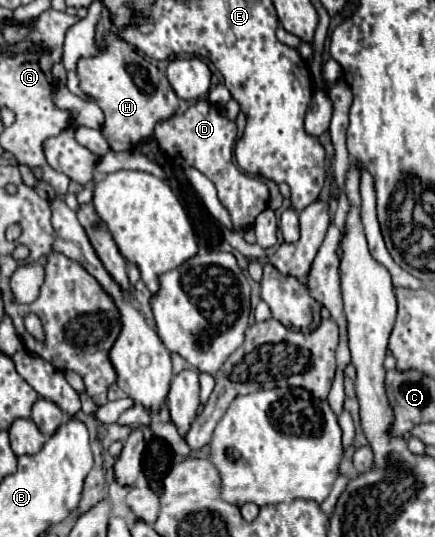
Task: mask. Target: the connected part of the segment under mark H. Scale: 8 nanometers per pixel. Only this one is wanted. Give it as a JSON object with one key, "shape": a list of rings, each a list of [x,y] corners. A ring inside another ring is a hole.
{"shape":[[[113,29],[113,35],[107,35],[107,47],[97,57],[81,59],[77,63],[77,75],[81,89],[89,93],[105,113],[101,133],[111,151],[129,151],[139,141],[149,139],[153,127],[159,121],[169,119],[179,107],[179,99],[165,73],[137,55],[133,47],[117,35],[117,29]]]}

